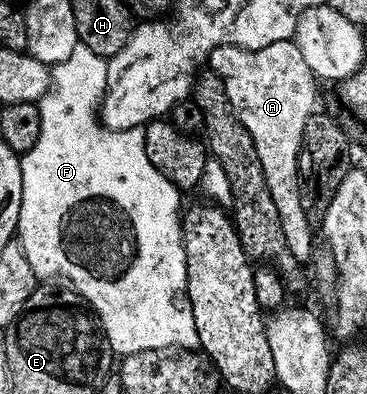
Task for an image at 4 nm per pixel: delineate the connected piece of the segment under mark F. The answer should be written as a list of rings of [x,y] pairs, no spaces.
[[[77,43],[74,51],[62,63],[51,66],[48,90],[38,102],[40,110],[40,130],[38,143],[30,147],[28,153],[20,157],[20,170],[22,171],[22,207],[16,224],[16,237],[22,251],[26,251],[26,259],[30,267],[40,279],[52,279],[57,273],[57,278],[63,279],[77,294],[90,306],[100,322],[103,340],[117,355],[137,353],[147,349],[163,349],[165,351],[192,351],[199,346],[198,331],[194,327],[194,315],[188,298],[188,276],[186,275],[186,251],[184,250],[184,231],[182,228],[182,205],[180,209],[181,190],[170,183],[146,159],[144,146],[144,130],[127,129],[114,131],[106,129],[98,120],[100,101],[106,91],[106,75],[108,62],[103,57],[94,55],[90,47]]]

